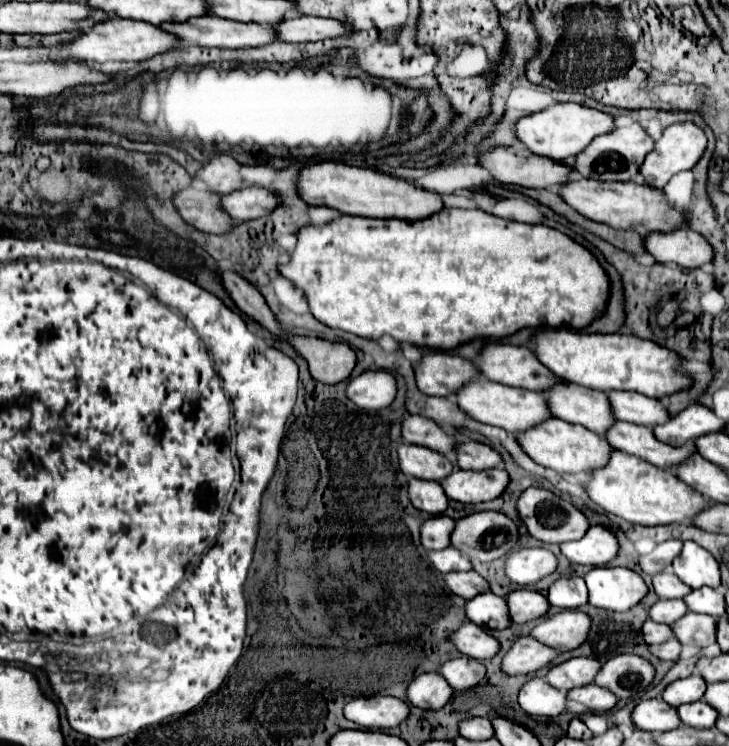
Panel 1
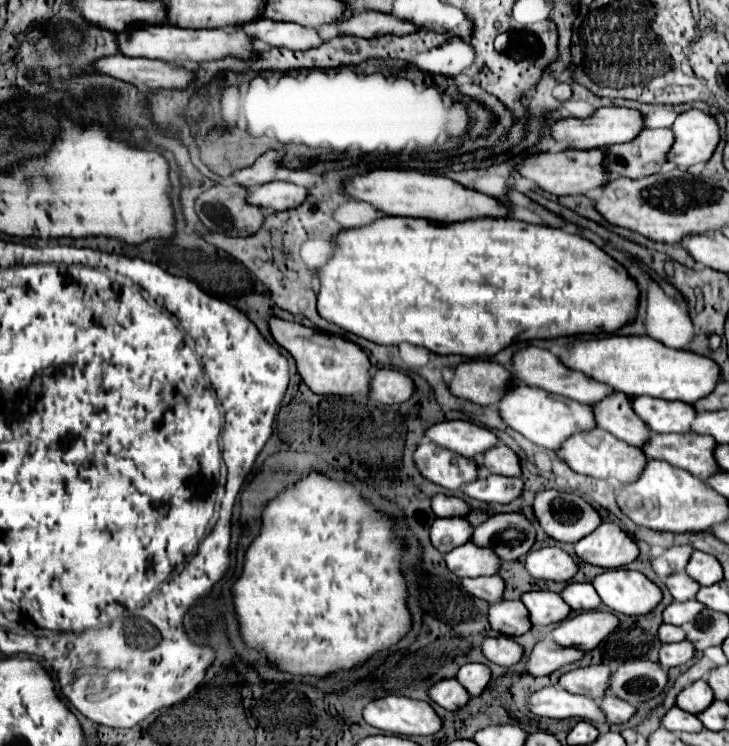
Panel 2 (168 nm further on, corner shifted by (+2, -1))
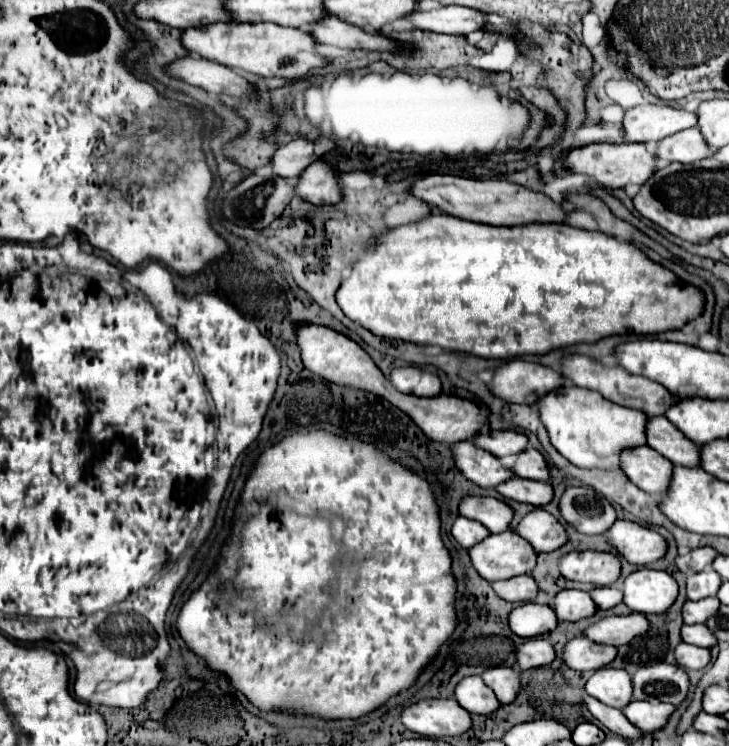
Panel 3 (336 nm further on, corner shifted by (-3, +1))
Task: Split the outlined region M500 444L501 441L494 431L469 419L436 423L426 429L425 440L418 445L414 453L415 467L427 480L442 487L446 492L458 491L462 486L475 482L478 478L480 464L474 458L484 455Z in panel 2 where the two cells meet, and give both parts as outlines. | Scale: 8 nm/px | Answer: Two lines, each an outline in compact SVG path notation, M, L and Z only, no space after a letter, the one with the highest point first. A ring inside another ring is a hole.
M469 419L431 425L426 429L425 440L470 459L482 456L491 448L501 444L494 431L479 426Z
M424 440L414 453L415 467L446 492L458 491L478 478L479 462Z

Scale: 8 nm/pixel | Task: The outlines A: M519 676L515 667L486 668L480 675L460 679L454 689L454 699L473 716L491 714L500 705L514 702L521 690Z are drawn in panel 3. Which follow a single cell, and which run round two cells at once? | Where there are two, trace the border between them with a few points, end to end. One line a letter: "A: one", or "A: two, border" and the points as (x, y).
A: two, border (480, 675), (482, 681), (491, 690), (500, 704)

